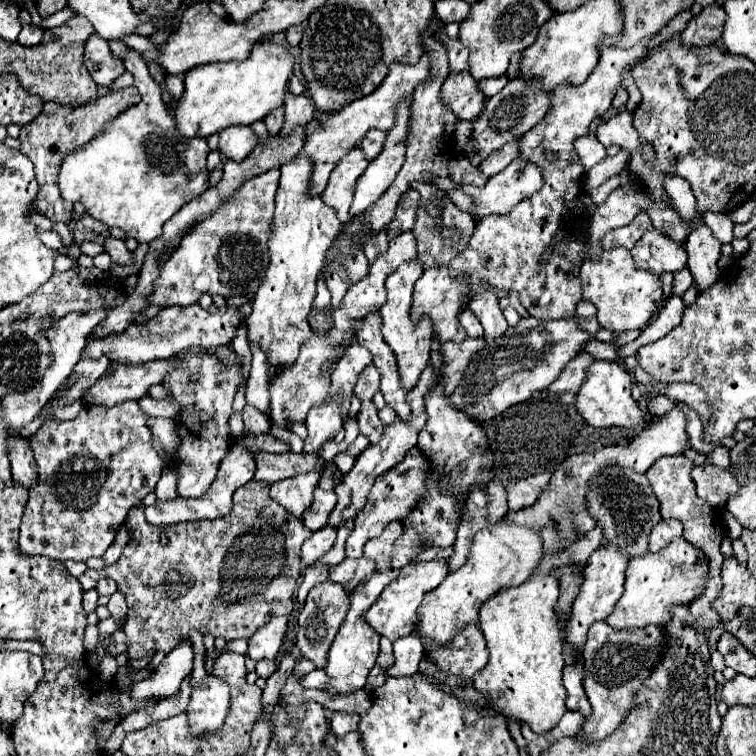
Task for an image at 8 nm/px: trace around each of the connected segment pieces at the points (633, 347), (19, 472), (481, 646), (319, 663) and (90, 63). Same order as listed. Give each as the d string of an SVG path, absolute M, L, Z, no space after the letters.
M673 296L665 302L665 306L661 308L659 316L641 332L641 336L631 342L631 344L625 344L621 350L619 350L619 358L627 358L627 356L633 356L637 354L637 348L645 346L645 344L651 344L663 336L667 336L675 326L679 326L681 318L683 318L683 300L679 296Z
M9 434L9 460L11 460L13 478L25 488L31 488L37 482L37 466L29 442L19 434L17 436Z
M469 624L447 648L437 648L429 642L429 646L425 646L425 656L433 660L441 672L473 680L473 674L487 664L489 650L485 636L479 632L479 626Z
M323 582L309 592L307 602L305 602L305 606L299 614L299 632L297 632L295 644L297 644L299 652L303 654L303 658L311 660L315 664L315 668L325 668L327 666L329 646L331 646L331 642L337 634L337 628L345 620L347 610L349 610L349 594L343 590L341 584Z
M93 34L85 44L85 66L93 80L105 88L125 72L121 58L109 50L107 42L99 34Z

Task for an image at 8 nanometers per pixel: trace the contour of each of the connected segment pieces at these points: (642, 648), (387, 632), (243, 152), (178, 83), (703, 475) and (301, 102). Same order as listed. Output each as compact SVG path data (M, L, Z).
M595 622L589 628L589 638L583 650L585 694L593 706L591 716L583 724L583 734L589 742L607 738L633 708L633 696L643 688L645 678L659 662L665 634L661 626L645 626L641 630L615 630L607 622Z
M443 560L407 564L405 568L401 568L401 574L393 580L393 584L387 584L385 592L381 592L379 600L369 608L369 612L365 612L365 622L379 636L385 636L389 640L409 636L413 632L413 628L417 626L417 608L419 608L423 596L427 592L431 592L433 588L437 588L437 584L441 584L441 580L445 580L447 574L449 574L449 568L447 568L447 562L443 562Z
M229 126L219 134L219 150L229 160L243 160L259 142L251 126Z
M165 76L165 86L173 98L179 98L183 94L183 76Z
M713 464L693 466L691 478L697 486L699 498L707 500L711 506L725 506L727 498L739 490L739 484L729 470L721 470Z
M291 92L285 94L285 102L283 102L283 108L285 108L285 120L280 134L286 136L299 124L307 124L309 120L313 120L313 100L307 98L307 96L295 96Z

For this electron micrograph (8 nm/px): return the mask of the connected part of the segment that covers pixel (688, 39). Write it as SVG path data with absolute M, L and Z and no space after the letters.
M711 4L701 14L691 18L687 30L681 34L681 42L685 44L685 48L711 46L721 38L723 26L725 26L723 8L717 4Z

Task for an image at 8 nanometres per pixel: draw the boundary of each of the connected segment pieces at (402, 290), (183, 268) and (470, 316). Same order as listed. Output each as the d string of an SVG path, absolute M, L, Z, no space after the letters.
M419 260L411 262L411 264L401 264L401 268L397 268L397 272L393 272L387 278L387 302L385 306L379 310L379 316L383 318L383 338L385 342L391 346L395 358L397 358L397 366L401 368L401 384L405 384L405 388L413 388L413 384L417 384L421 372L425 370L427 362L429 362L429 352L431 352L431 338L433 338L433 328L431 328L431 320L421 320L421 324L415 324L411 320L409 314L409 306L411 306L411 294L413 294L413 286L421 276L421 264Z
M273 168L253 180L247 180L213 216L181 240L177 252L161 266L161 280L157 280L157 292L151 296L153 306L189 306L199 300L201 294L219 294L223 298L233 294L253 296L265 278L269 268L267 238L271 232L273 200L279 184L279 170Z
M465 306L465 312L461 312L459 320L461 320L461 326L465 328L467 336L483 336L483 326L469 306Z

